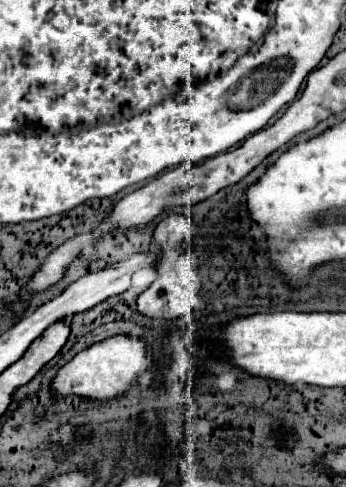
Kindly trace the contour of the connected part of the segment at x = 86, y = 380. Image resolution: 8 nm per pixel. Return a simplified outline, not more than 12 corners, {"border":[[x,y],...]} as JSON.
{"border":[[116,335],[54,377],[56,395],[110,399],[150,367],[148,345]]}

